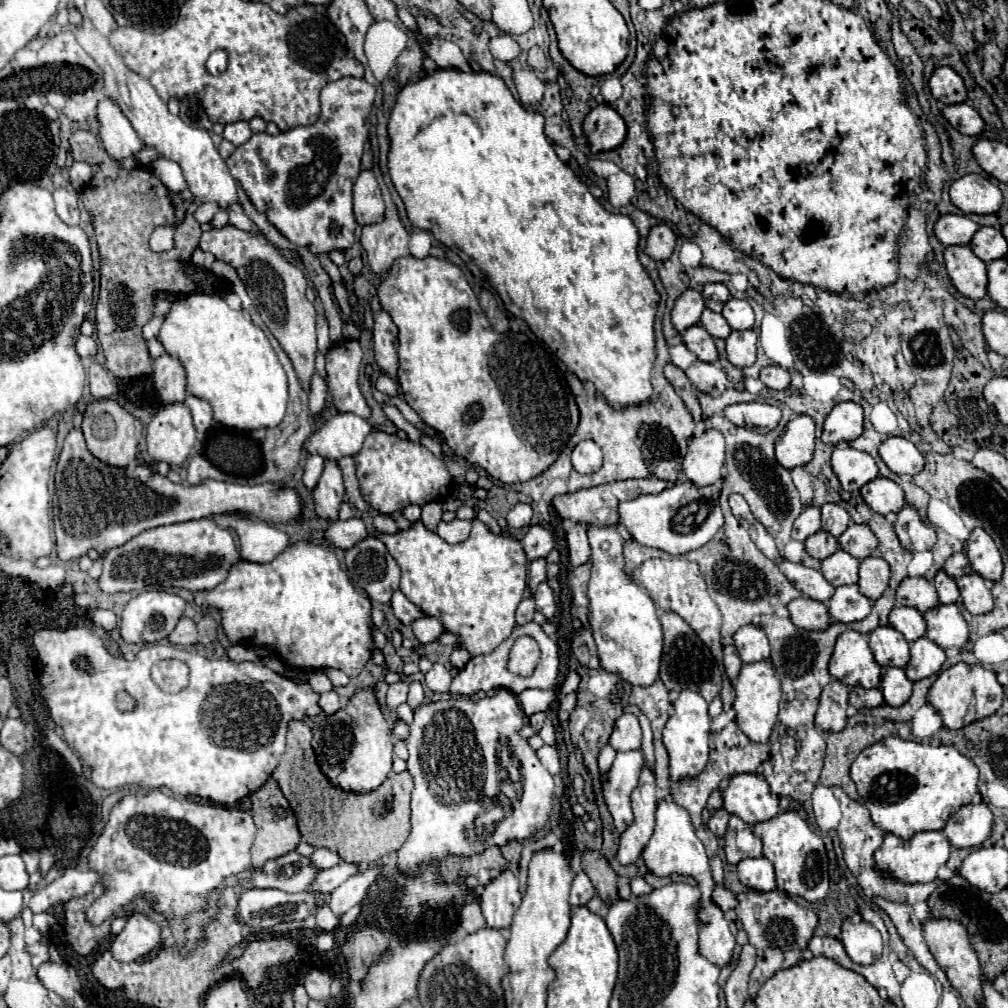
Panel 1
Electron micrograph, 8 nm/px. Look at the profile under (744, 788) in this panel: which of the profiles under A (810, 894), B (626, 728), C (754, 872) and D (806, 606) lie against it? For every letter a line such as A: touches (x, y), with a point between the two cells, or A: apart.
A: touches (765, 820)
B: apart
C: apart
D: apart

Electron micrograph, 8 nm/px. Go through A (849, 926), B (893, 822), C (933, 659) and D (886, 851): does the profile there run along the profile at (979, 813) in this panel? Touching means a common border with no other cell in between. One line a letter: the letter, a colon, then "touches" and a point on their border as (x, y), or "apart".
A: apart
B: touches (955, 812)
C: apart
D: touches (947, 838)

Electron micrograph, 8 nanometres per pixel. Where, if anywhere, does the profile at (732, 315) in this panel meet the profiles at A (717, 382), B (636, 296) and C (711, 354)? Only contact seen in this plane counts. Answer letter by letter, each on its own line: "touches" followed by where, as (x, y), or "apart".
A: apart
B: apart
C: apart

